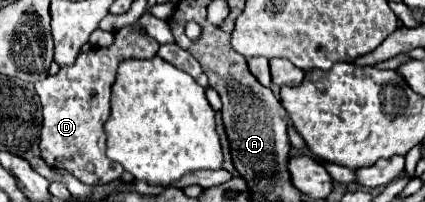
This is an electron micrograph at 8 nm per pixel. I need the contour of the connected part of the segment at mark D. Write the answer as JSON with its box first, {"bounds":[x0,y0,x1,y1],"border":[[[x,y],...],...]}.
{"bounds":[35,27,159,185],"border":[[[123,27],[115,35],[111,47],[93,47],[81,53],[71,67],[63,67],[57,75],[49,75],[35,83],[35,89],[43,105],[43,129],[41,129],[41,157],[51,167],[63,167],[73,173],[81,183],[101,185],[121,179],[121,165],[103,163],[105,157],[105,129],[103,123],[109,119],[109,95],[115,81],[115,73],[125,59],[149,59],[157,53],[159,43],[141,35],[139,27]]]}

